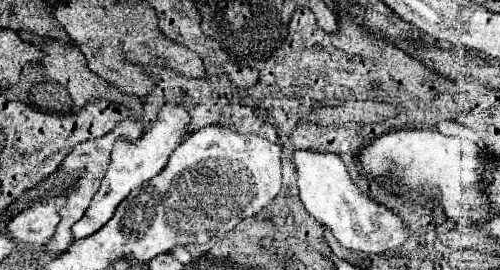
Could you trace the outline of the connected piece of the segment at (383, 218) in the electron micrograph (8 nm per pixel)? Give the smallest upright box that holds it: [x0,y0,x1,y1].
[293,150,409,254]

